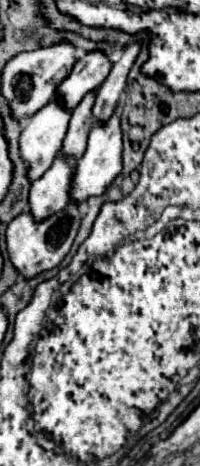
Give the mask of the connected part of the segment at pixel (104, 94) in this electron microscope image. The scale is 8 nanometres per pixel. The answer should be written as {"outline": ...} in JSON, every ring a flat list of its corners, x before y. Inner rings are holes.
{"outline":[[130,43,122,55,122,59,118,63,114,63,110,75,106,77,106,81,98,87,98,95,96,95,96,103,94,103,94,121,106,121,118,99,120,93,124,91,124,83,128,77,128,71,132,67,132,63,136,61,136,55,140,53,140,43]]}

